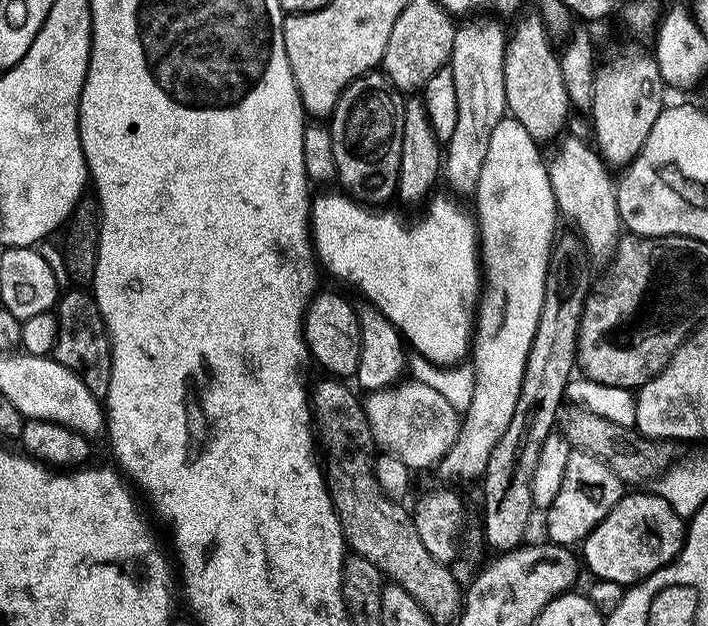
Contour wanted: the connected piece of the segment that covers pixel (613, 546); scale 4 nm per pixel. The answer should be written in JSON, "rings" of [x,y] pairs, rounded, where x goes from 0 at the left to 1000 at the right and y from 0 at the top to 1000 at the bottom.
{"rings":[[[925,786],[901,788],[886,788],[822,869],[823,899],[840,925],[897,938],[955,896],[968,875],[970,832]]]}

